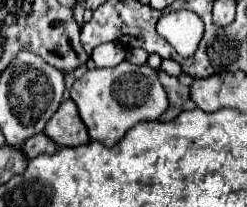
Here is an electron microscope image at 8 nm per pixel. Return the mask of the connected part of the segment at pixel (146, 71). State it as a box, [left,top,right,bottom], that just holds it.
[71,61,169,147]

